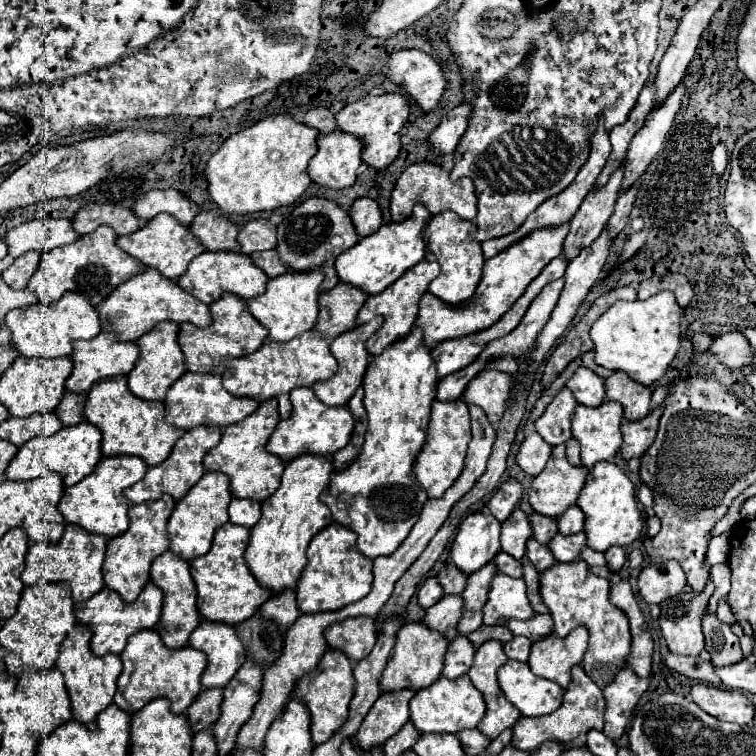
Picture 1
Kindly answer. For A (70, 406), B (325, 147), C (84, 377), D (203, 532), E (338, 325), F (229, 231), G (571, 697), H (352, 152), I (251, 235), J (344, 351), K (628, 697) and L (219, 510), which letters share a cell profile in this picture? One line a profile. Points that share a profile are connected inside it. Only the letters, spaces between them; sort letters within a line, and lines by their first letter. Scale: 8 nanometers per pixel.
A
B H
C
D L
E
F
G
I
J
K

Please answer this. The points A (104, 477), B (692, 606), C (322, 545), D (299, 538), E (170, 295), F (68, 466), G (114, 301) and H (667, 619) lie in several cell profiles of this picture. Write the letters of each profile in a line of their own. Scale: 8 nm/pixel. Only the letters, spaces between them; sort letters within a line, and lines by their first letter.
A
B H
C
D
E G
F

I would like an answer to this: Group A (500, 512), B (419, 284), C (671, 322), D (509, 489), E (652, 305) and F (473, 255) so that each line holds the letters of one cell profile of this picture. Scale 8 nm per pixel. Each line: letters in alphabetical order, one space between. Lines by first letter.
A D
B
C E
F

